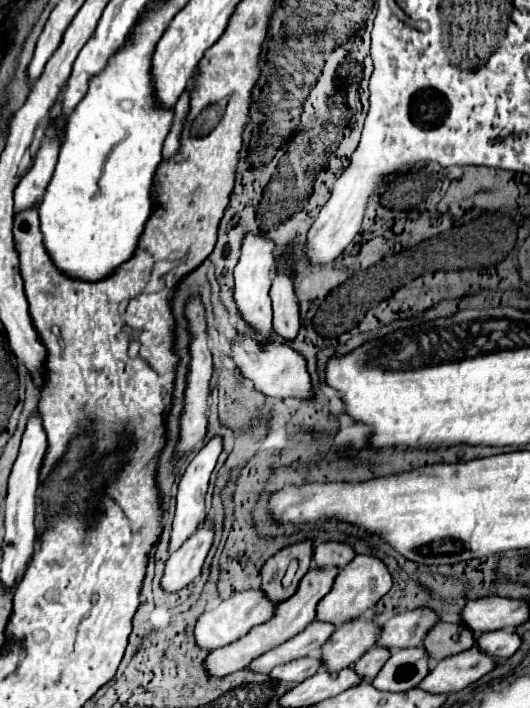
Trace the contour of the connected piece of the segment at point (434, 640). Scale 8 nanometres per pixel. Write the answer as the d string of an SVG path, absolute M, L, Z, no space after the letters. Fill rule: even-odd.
M437 622L425 636L423 648L429 658L443 660L475 646L475 636L463 624Z

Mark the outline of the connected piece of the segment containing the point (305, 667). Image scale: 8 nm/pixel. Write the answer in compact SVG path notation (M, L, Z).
M297 658L293 662L287 662L287 664L281 664L277 668L273 668L269 672L269 676L273 680L283 680L283 682L291 682L291 684L299 684L307 678L311 678L317 670L321 668L321 660L319 658Z

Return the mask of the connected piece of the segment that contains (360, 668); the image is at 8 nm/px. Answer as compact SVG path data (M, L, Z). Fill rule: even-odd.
M373 646L369 652L365 652L355 664L353 670L355 674L361 676L361 682L371 682L379 670L383 668L383 662L391 656L391 650L385 650L381 646Z

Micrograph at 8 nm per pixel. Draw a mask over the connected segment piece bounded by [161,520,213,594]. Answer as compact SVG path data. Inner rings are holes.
M201 522L199 530L177 550L169 556L161 588L167 594L177 594L187 584L193 582L195 576L199 576L201 566L207 558L207 552L213 542L213 530L209 530L209 522Z

